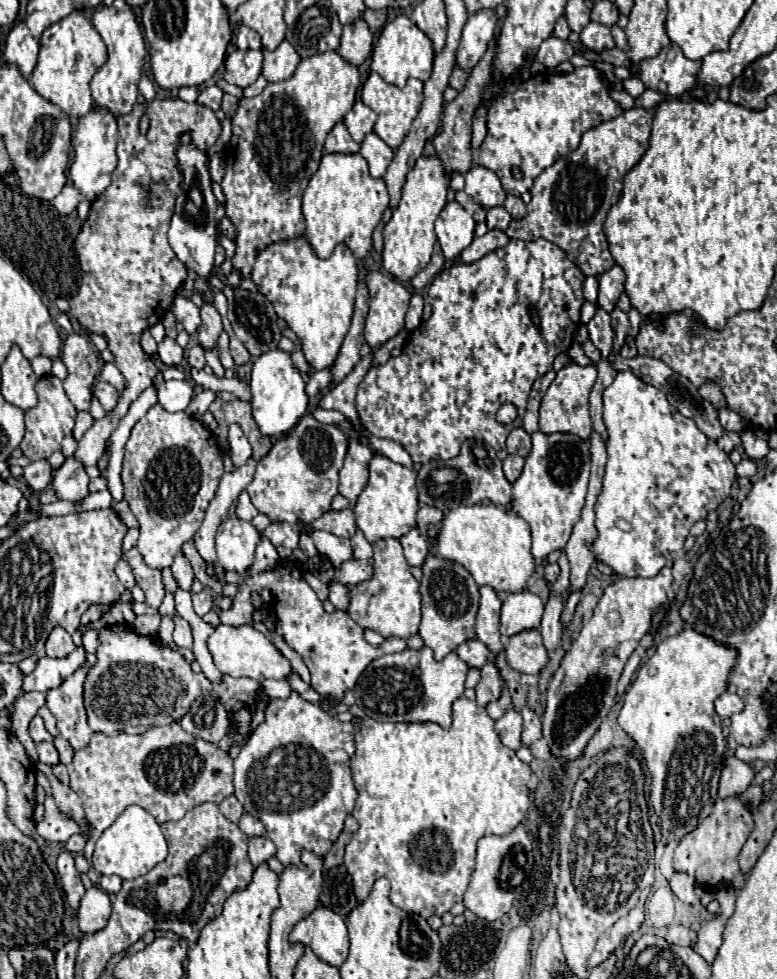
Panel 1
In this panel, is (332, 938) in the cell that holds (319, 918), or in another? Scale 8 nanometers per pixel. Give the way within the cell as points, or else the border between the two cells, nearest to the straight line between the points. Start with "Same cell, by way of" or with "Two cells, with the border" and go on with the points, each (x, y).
Same cell, by way of (325, 928)

